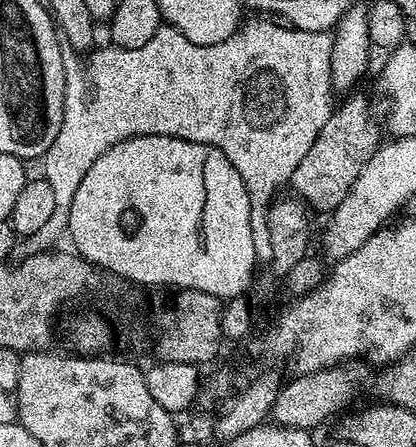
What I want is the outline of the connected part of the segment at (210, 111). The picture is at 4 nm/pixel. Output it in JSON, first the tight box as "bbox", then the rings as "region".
{"bbox":[44,19,334,263],"region":[[[274,19],[262,20],[266,21],[247,20],[237,33],[215,45],[192,43],[184,39],[180,31],[163,24],[156,35],[144,43],[144,47],[95,48],[89,54],[90,62],[86,65],[86,73],[90,76],[90,98],[82,102],[77,101],[74,95],[67,96],[60,131],[56,131],[52,147],[46,149],[44,179],[48,187],[52,187],[52,195],[56,195],[57,216],[69,218],[80,179],[84,179],[94,160],[116,143],[144,135],[168,135],[192,143],[204,143],[219,149],[228,163],[240,171],[252,211],[254,255],[259,262],[268,263],[272,252],[266,220],[271,202],[279,192],[278,185],[285,186],[289,182],[292,171],[296,171],[296,163],[300,163],[312,143],[316,143],[320,127],[328,123],[332,112],[330,52],[334,39],[329,32],[309,33]]]}

